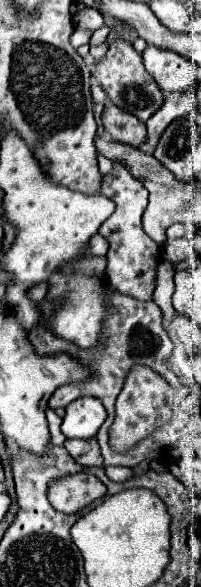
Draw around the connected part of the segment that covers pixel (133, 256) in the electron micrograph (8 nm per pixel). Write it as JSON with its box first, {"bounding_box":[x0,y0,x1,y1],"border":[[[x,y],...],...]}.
{"bounding_box":[99,164,159,300],"border":[[[115,164],[113,172],[109,176],[103,176],[101,194],[109,196],[117,204],[115,212],[99,228],[99,234],[103,234],[109,242],[107,280],[111,286],[115,286],[123,294],[137,296],[139,300],[149,300],[153,294],[153,288],[155,288],[155,270],[159,264],[159,248],[141,228],[141,216],[147,208],[147,190],[139,180],[135,180],[127,172],[127,168],[123,168],[121,164]]]}

